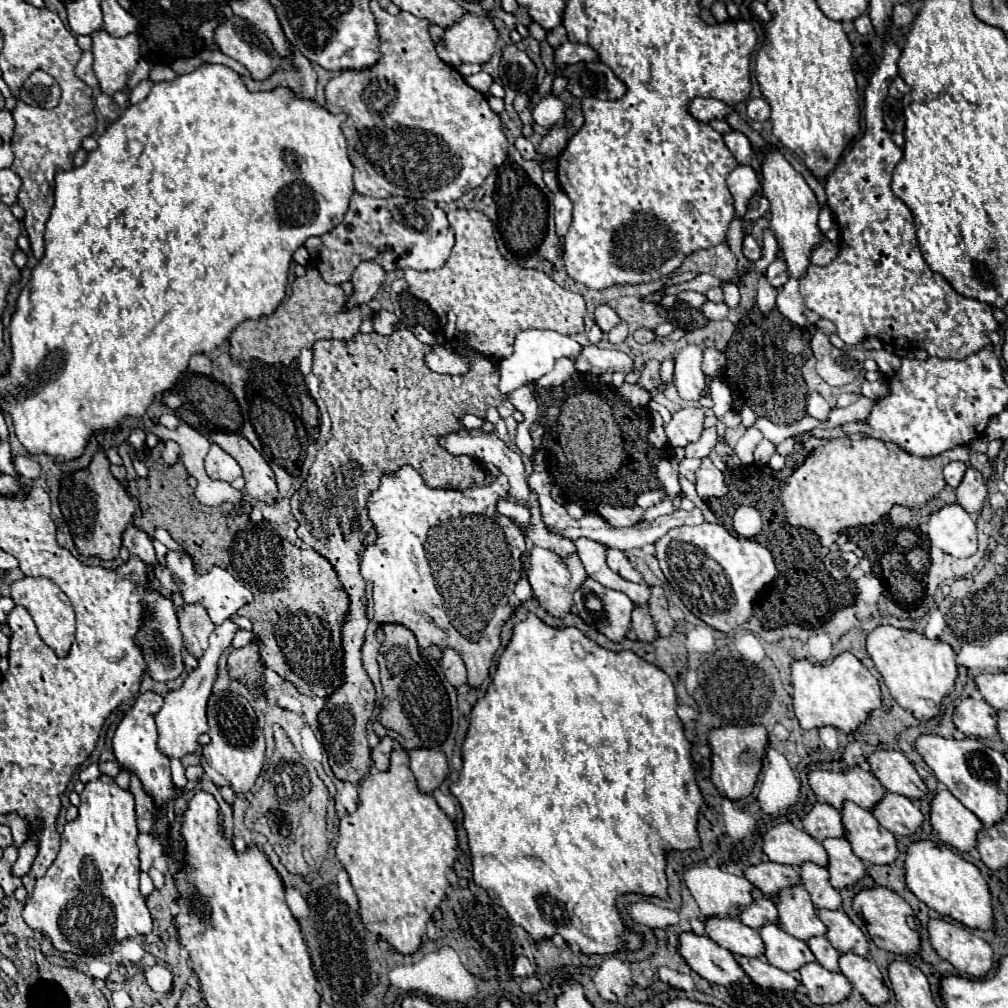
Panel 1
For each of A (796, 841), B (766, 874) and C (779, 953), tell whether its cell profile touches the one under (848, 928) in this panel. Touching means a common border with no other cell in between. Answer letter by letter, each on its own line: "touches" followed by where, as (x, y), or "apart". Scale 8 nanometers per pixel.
A: apart
B: apart
C: apart

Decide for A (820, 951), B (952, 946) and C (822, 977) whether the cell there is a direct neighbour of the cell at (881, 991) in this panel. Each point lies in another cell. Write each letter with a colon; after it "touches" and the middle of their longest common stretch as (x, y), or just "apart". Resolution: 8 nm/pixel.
A: touches (838, 963)
B: apart
C: touches (847, 979)

